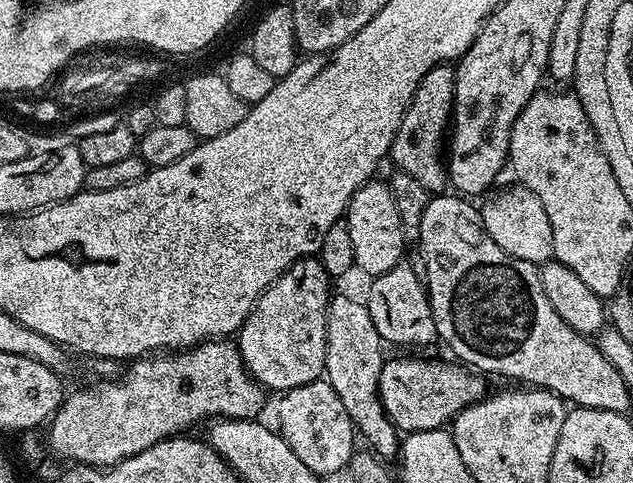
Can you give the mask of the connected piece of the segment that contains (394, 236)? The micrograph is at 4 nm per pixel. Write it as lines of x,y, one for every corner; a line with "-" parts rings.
369,179
354,191
344,217
348,235
352,238
354,268
367,272
367,277
370,278
384,274
392,270
392,266
403,263
402,251
406,248
407,236
402,227
400,214
396,210
389,183
385,179
378,179

